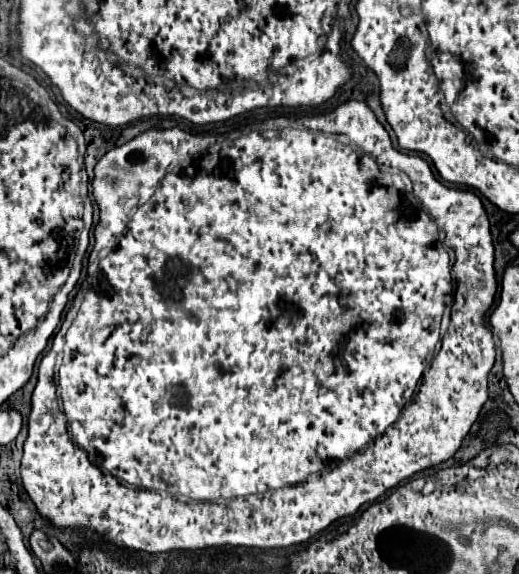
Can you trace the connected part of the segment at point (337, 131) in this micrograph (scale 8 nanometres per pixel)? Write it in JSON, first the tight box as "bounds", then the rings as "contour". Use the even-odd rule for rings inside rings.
{"bounds":[20,100,498,554],"contour":[[[356,100],[344,102],[334,112],[328,112],[328,114],[322,114],[322,116],[300,118],[296,122],[296,126],[295,124],[262,124],[262,132],[258,132],[258,134],[250,132],[248,136],[240,136],[236,140],[228,140],[224,136],[214,136],[214,134],[194,136],[194,134],[182,132],[178,128],[142,132],[134,140],[112,148],[110,152],[106,152],[98,160],[98,164],[94,168],[92,194],[94,194],[94,200],[98,202],[98,208],[100,208],[100,220],[94,228],[96,244],[94,244],[90,258],[88,258],[88,276],[84,280],[86,294],[84,294],[80,310],[78,310],[78,314],[72,322],[72,328],[68,328],[68,332],[66,332],[66,344],[62,348],[62,366],[58,370],[64,412],[60,410],[60,402],[58,402],[56,386],[54,386],[56,352],[48,352],[42,358],[40,368],[38,368],[38,384],[36,384],[34,394],[32,394],[32,410],[30,410],[30,416],[28,416],[28,438],[24,442],[24,456],[22,456],[22,468],[20,468],[24,490],[28,492],[32,502],[36,504],[38,512],[44,518],[48,518],[54,524],[54,528],[88,528],[88,530],[100,534],[106,542],[110,542],[118,548],[122,544],[128,550],[136,550],[136,552],[144,550],[144,552],[150,552],[150,554],[170,552],[170,550],[202,550],[202,548],[210,548],[210,546],[286,548],[286,546],[308,542],[318,532],[328,528],[334,520],[344,518],[344,516],[354,516],[364,504],[378,500],[390,488],[398,486],[402,480],[406,480],[406,478],[410,478],[416,472],[422,472],[426,468],[434,468],[438,464],[444,464],[446,460],[450,460],[456,454],[462,440],[466,438],[472,424],[476,422],[484,402],[488,400],[488,372],[494,366],[494,338],[492,338],[492,332],[484,324],[488,308],[494,304],[494,296],[496,296],[496,290],[498,290],[496,272],[494,272],[494,244],[492,244],[492,234],[490,234],[490,222],[488,222],[488,216],[484,212],[480,198],[474,192],[452,188],[452,186],[438,182],[434,178],[432,170],[430,170],[430,164],[424,158],[420,158],[416,154],[396,152],[388,132],[376,120],[374,112],[370,110],[370,106],[366,102],[356,102]],[[453,304],[454,314],[450,318],[450,326],[446,330],[442,350],[438,352],[438,358],[434,358],[434,348],[442,339],[440,324],[444,310],[446,306],[451,306],[452,309]]]}

